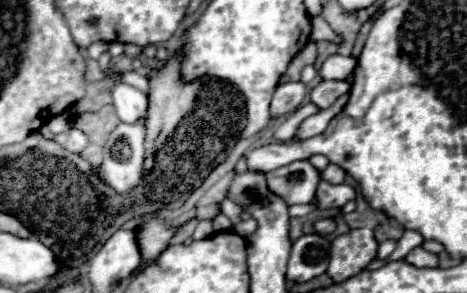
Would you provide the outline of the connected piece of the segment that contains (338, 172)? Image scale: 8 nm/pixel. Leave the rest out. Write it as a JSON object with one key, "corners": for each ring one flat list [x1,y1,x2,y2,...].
{"corners":[[331,163,331,165,321,173,321,177,323,177,327,183,339,185,339,183,343,183,343,179,345,179,345,171,343,171,341,167,337,167,337,165]]}

